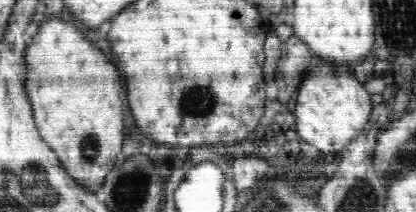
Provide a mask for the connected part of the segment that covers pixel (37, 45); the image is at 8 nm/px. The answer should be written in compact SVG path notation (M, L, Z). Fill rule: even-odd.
M49 18L39 26L37 36L25 52L26 91L33 106L33 116L38 133L44 142L59 156L61 166L72 179L87 190L99 190L103 180L115 168L115 162L123 162L117 156L123 146L123 100L127 98L125 82L105 54L69 22L61 18Z

